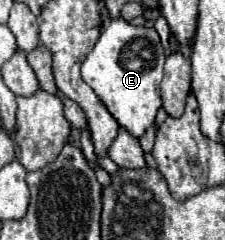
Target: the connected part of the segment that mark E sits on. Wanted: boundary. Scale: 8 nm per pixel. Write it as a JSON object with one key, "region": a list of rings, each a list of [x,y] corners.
{"region":[[[114,18],[100,34],[96,46],[92,48],[92,52],[86,56],[84,64],[82,64],[82,78],[84,82],[100,96],[100,100],[104,102],[104,106],[108,108],[108,112],[118,120],[120,126],[124,126],[128,132],[132,132],[132,136],[140,138],[146,128],[150,128],[154,124],[156,112],[162,106],[160,100],[160,80],[162,80],[162,68],[164,68],[164,46],[160,42],[160,36],[154,28],[146,28],[144,24],[134,26],[124,18]]]}

